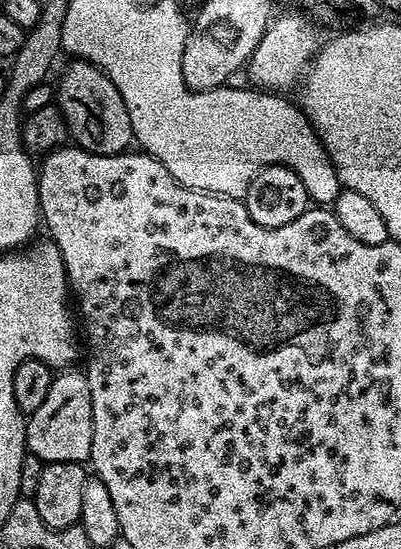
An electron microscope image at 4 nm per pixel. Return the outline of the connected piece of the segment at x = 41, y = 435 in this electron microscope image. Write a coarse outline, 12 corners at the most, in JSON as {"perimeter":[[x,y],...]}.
{"perimeter":[[82,372],[54,376],[26,420],[43,463],[83,463],[94,437]]}

